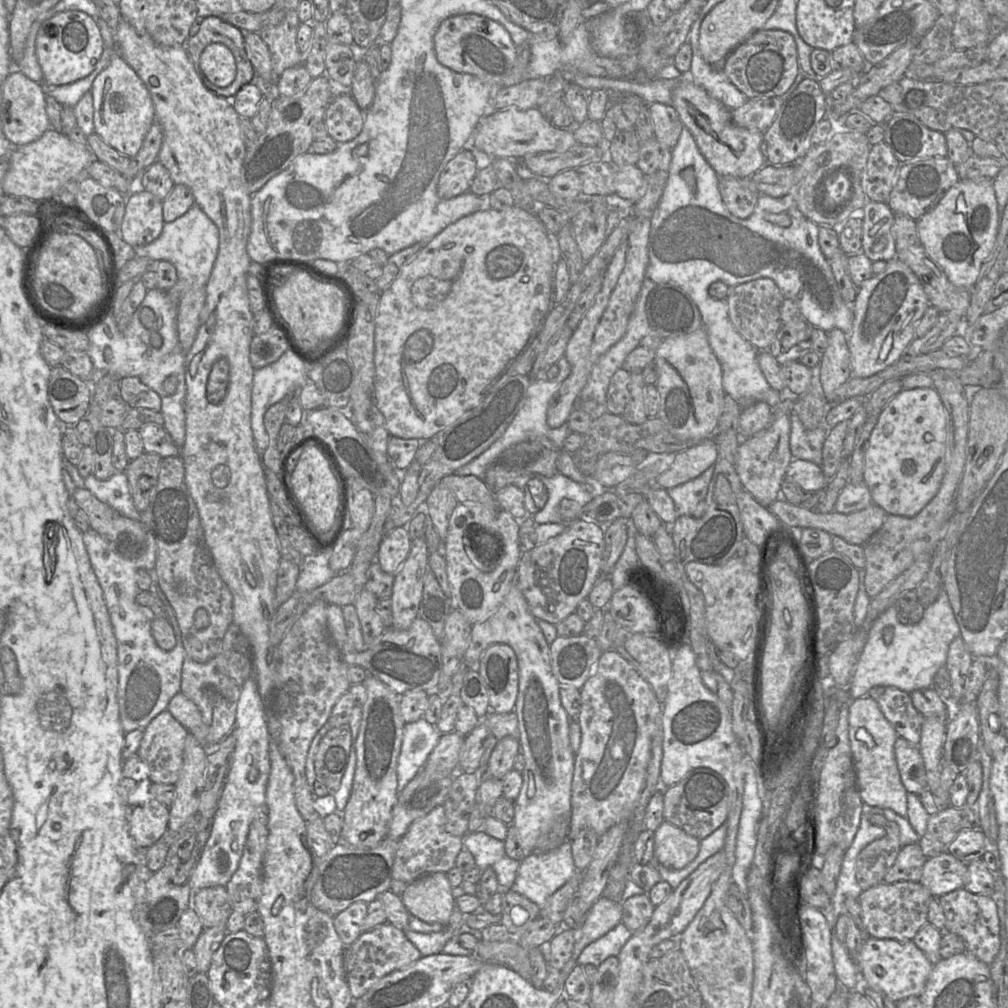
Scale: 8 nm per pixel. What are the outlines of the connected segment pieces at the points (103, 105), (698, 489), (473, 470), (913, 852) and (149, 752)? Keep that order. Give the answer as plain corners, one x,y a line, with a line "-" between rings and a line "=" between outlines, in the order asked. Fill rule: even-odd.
101,18
97,20
97,23
104,47
115,49
115,52
111,56
108,66
94,79
90,90
93,97
94,132
119,153
134,157
156,119
155,108
146,85
118,51
115,31
112,31
=
710,466
698,477
673,488
666,489
668,495
674,502
677,517
692,515
697,504
704,500
706,496
708,484
713,472
714,467
=
562,375
561,380
548,380
546,377
536,378
533,383
530,385
527,397
524,400
522,407
514,416
513,420
503,433
503,435
498,438
489,448
487,448
482,454
478,457
467,463
466,465
459,468
455,473
460,476
473,475
480,479
484,479
484,475
488,467
498,458
498,456
511,447
514,444
519,442
527,441
531,438
537,438
539,436
546,436
549,434
556,441
556,446
560,449
564,449
564,441
567,436
572,432
567,424
564,423
560,427
551,428
547,424
547,411
550,400
555,395
555,393
559,390
563,381
567,378
567,376
-
554,429
554,431
551,431
=
918,842
902,846
894,864
885,874
882,882
919,882
927,859
=
167,710
144,729
137,754
148,764
152,783
175,784
189,731

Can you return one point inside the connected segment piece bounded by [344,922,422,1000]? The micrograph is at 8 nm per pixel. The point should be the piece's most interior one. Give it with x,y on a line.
385,948

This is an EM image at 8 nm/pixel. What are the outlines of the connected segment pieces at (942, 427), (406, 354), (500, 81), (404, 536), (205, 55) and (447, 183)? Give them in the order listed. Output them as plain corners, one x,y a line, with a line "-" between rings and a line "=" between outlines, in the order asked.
934,387
902,389
881,410
877,423
868,439
868,446
864,456
863,482
868,487
873,503
880,506
887,515
899,515
914,517
917,515
936,495
945,472
946,448
947,448
947,422
943,402
=
516,205
496,210
489,207
466,215
448,225
425,246
399,272
392,283
380,293
374,331
374,384
373,399
385,418
390,436
404,439
430,439
452,425
466,412
476,408
487,391
524,355
539,335
544,320
552,308
552,289
555,272
555,253
552,235
532,211
=
461,14
443,20
434,37
434,52
438,62
456,72
476,75
481,80
495,87
512,86
527,78
527,68
522,70
517,63
517,46
506,28
485,16
478,14
=
397,527
385,534
376,554
381,569
394,575
407,558
411,542
406,527
=
221,43
208,44
201,53
200,69
205,78
220,88
235,79
237,67
231,50
=
462,149
441,172
437,195
448,200
469,191
476,172
476,160
472,151

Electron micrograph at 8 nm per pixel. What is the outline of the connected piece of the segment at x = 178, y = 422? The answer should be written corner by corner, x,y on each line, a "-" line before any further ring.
177,381
176,391
172,395
166,394
165,391
161,392
163,395
160,395
160,413
164,419
164,428
174,443
181,448
185,440
185,381

